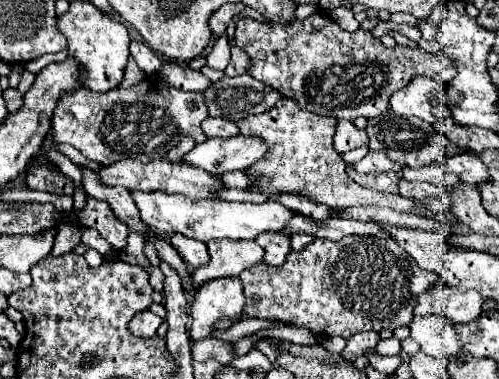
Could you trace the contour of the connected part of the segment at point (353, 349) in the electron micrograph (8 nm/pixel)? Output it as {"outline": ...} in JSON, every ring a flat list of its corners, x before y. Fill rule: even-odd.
{"outline":[[359,332,359,334,355,334,355,336,351,336,347,340,347,346,341,352,341,356,345,360,349,360,349,362,355,362,361,354,365,354,371,348,375,348,377,342,379,342,379,334,377,332]]}

